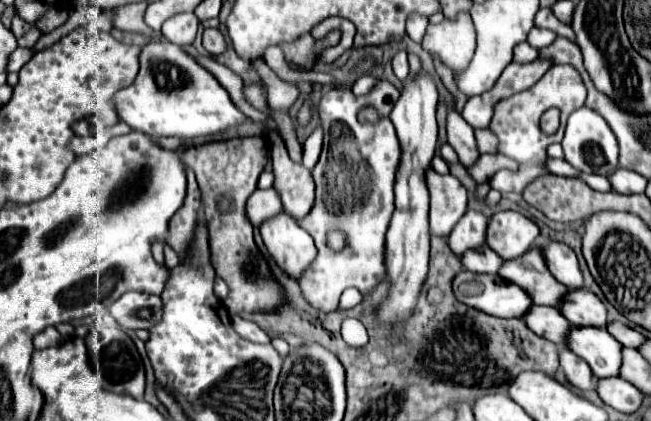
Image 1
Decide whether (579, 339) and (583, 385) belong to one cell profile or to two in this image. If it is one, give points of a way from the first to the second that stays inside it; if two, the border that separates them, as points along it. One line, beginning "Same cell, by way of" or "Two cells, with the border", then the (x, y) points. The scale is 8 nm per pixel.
Two cells, with the border (565, 345), (572, 353), (578, 354), (580, 359), (588, 363), (596, 379)

